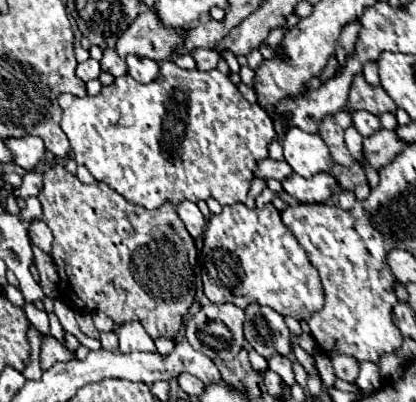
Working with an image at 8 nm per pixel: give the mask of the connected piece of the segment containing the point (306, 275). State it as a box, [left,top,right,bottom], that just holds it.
[201,203,325,323]

